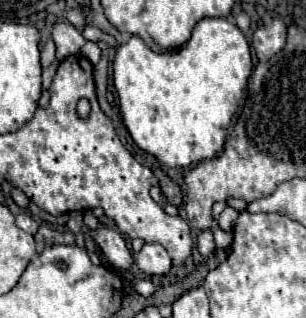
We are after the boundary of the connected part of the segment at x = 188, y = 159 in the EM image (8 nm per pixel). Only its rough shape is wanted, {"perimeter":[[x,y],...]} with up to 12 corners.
{"perimeter":[[229,19],[117,47],[133,141],[167,167],[223,151],[251,47]]}

